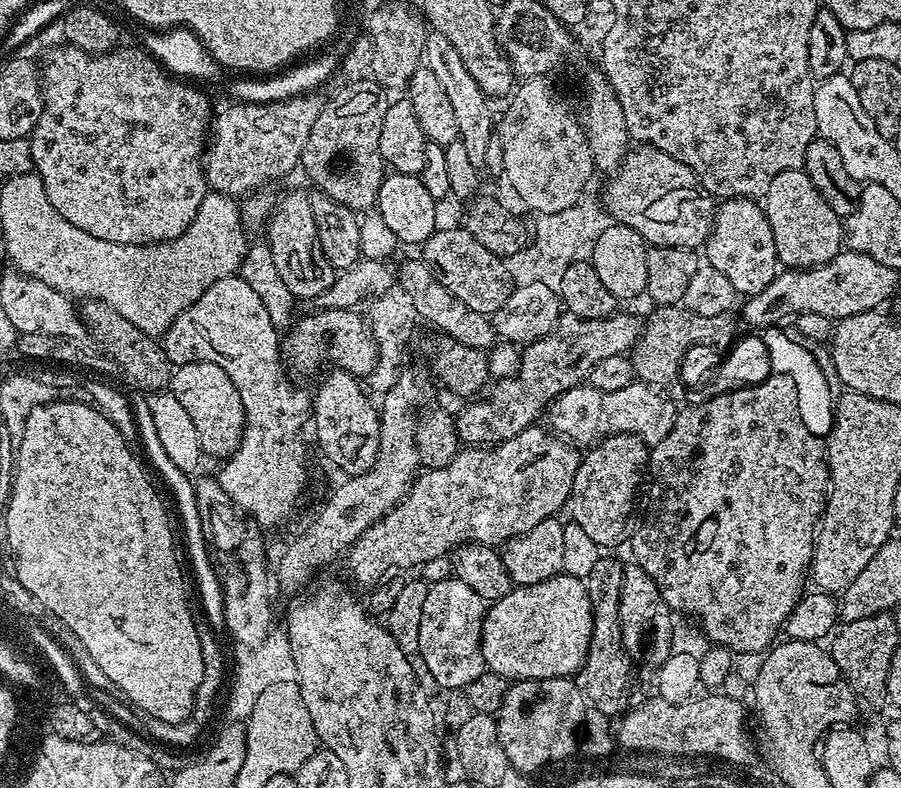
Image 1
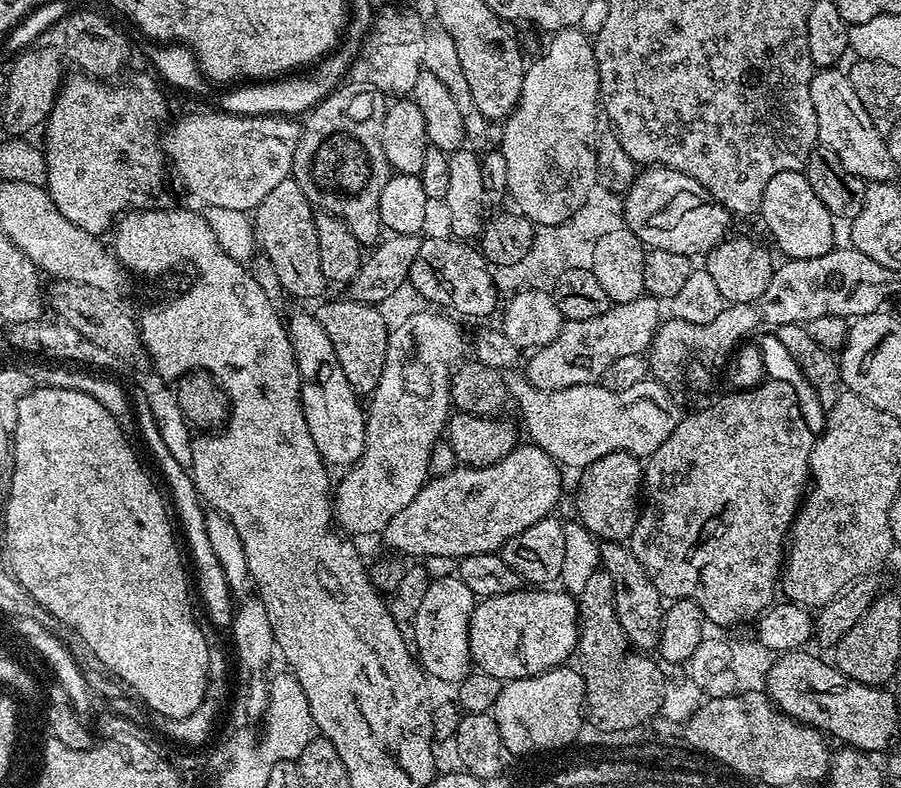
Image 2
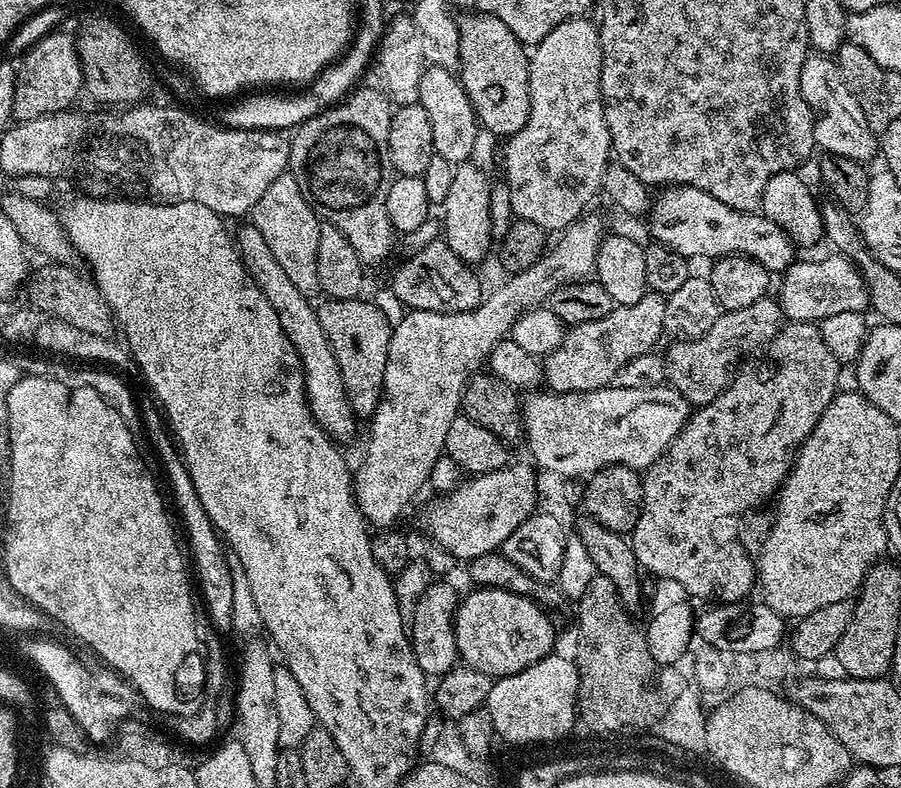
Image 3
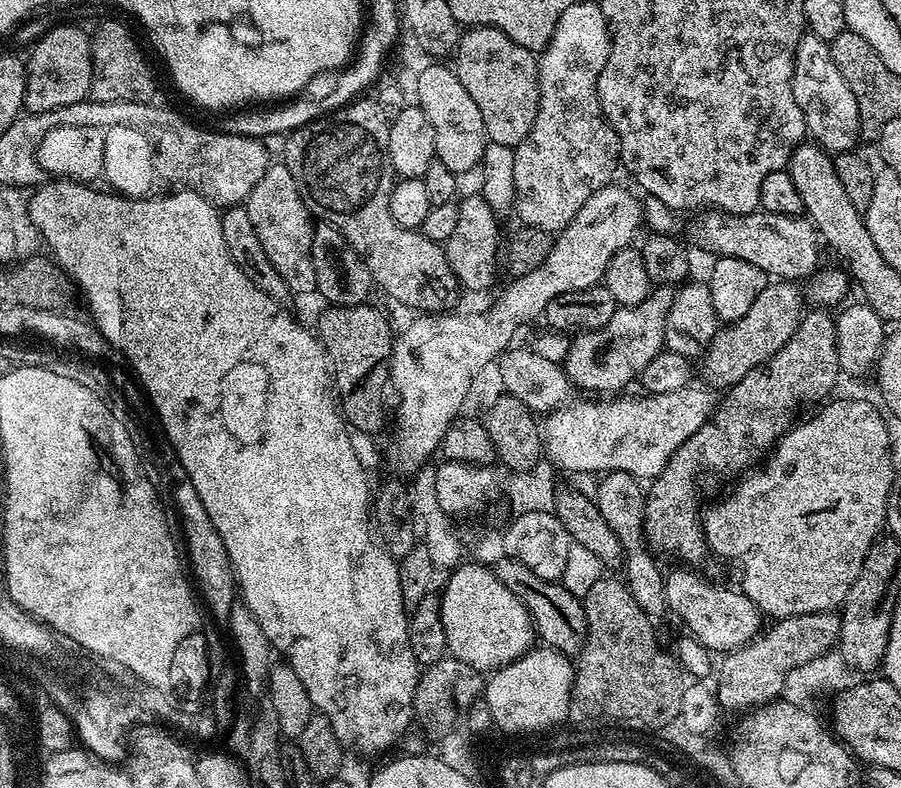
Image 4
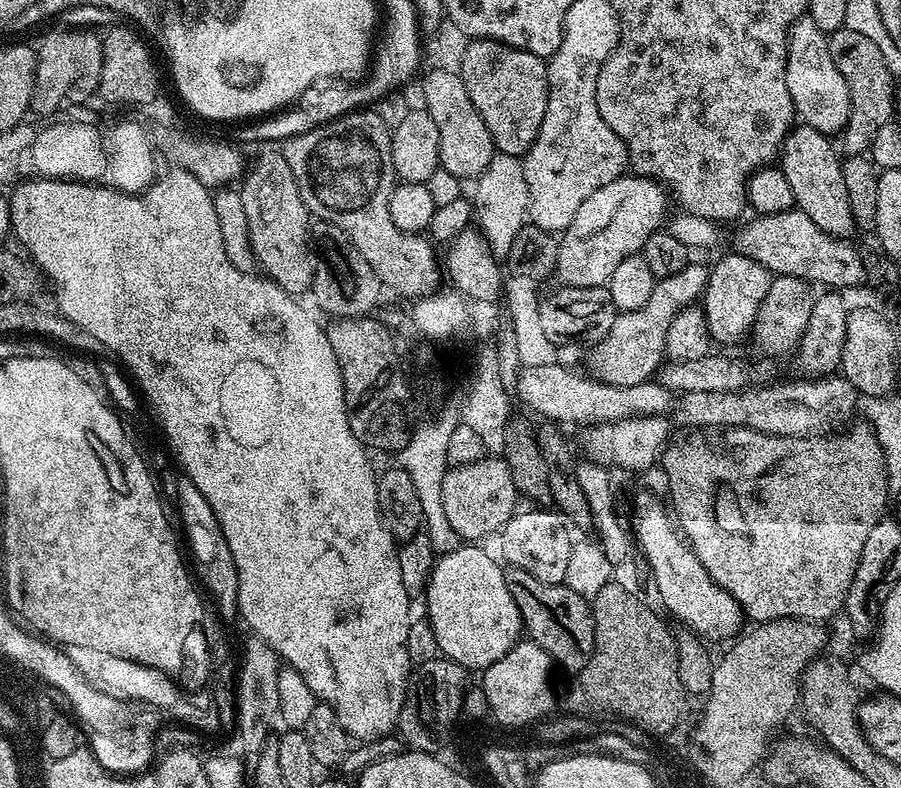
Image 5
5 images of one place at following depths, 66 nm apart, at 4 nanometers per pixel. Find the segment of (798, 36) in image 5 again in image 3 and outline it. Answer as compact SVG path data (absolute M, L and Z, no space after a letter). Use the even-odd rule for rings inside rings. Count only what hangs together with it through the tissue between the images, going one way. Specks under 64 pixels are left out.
M809 54L802 66L802 98L812 107L816 117L814 120L814 134L816 143L827 155L841 156L847 160L868 162L868 159L878 152L877 133L870 130L866 122L866 114L862 114L862 106L850 94L840 77L840 66L828 54Z

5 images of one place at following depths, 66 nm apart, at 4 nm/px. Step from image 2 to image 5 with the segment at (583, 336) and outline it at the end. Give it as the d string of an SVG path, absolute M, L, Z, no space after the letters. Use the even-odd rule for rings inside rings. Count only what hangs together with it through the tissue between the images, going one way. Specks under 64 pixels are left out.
M689 262L685 268L678 270L678 274L659 277L654 290L650 290L649 300L643 306L638 306L638 310L617 314L614 326L610 326L610 334L587 349L587 375L610 386L649 383L665 363L666 330L670 330L670 322L674 322L683 308L693 307L703 297L707 284L708 268L696 262Z

